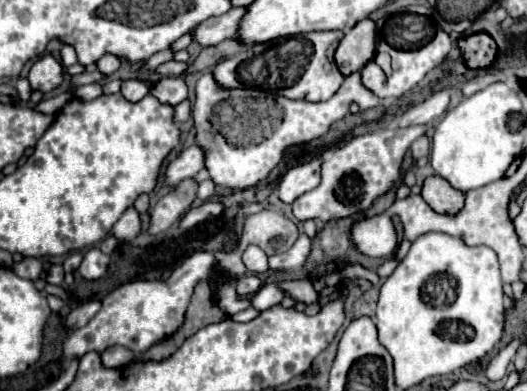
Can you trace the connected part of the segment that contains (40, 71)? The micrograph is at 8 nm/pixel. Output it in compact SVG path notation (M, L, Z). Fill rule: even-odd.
M45 53L33 63L27 79L29 79L33 91L49 93L63 83L63 75L65 75L63 65L51 53Z

